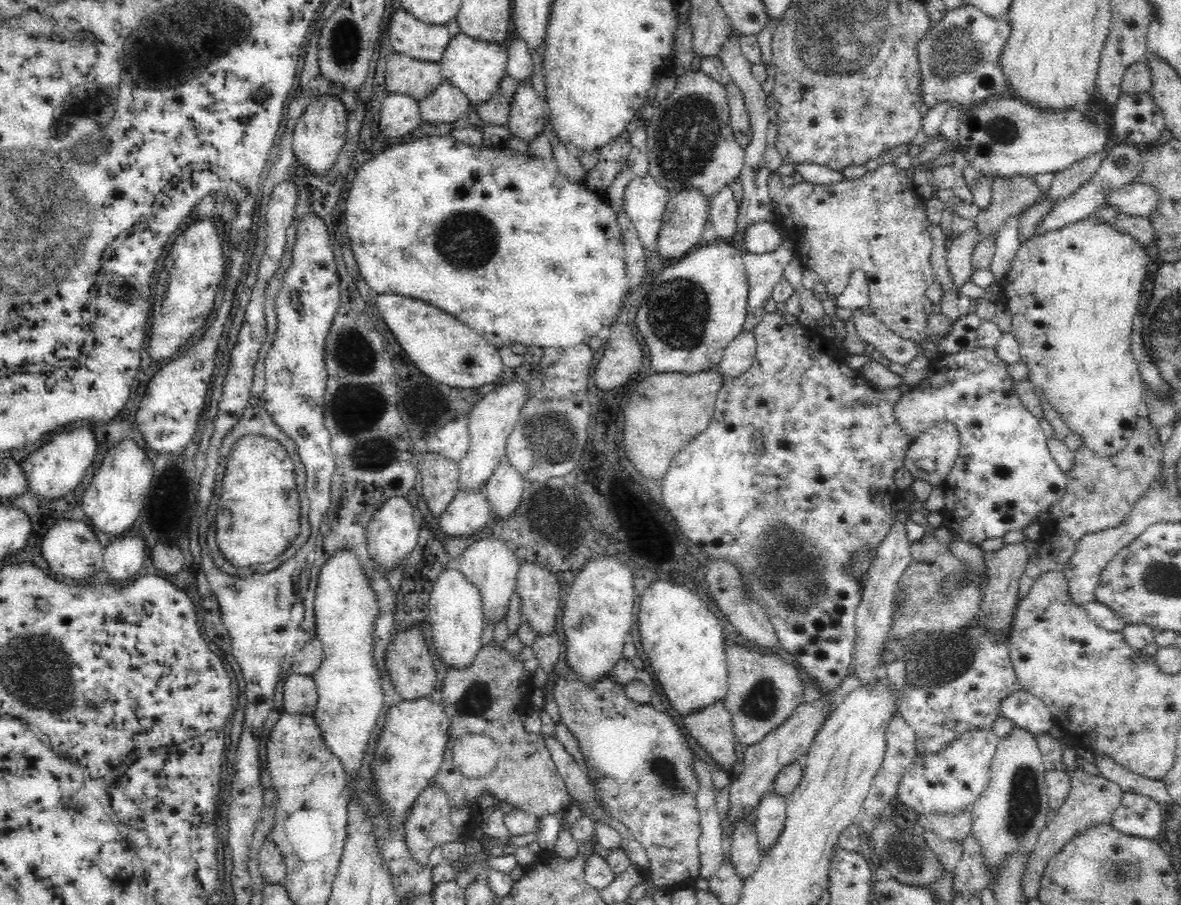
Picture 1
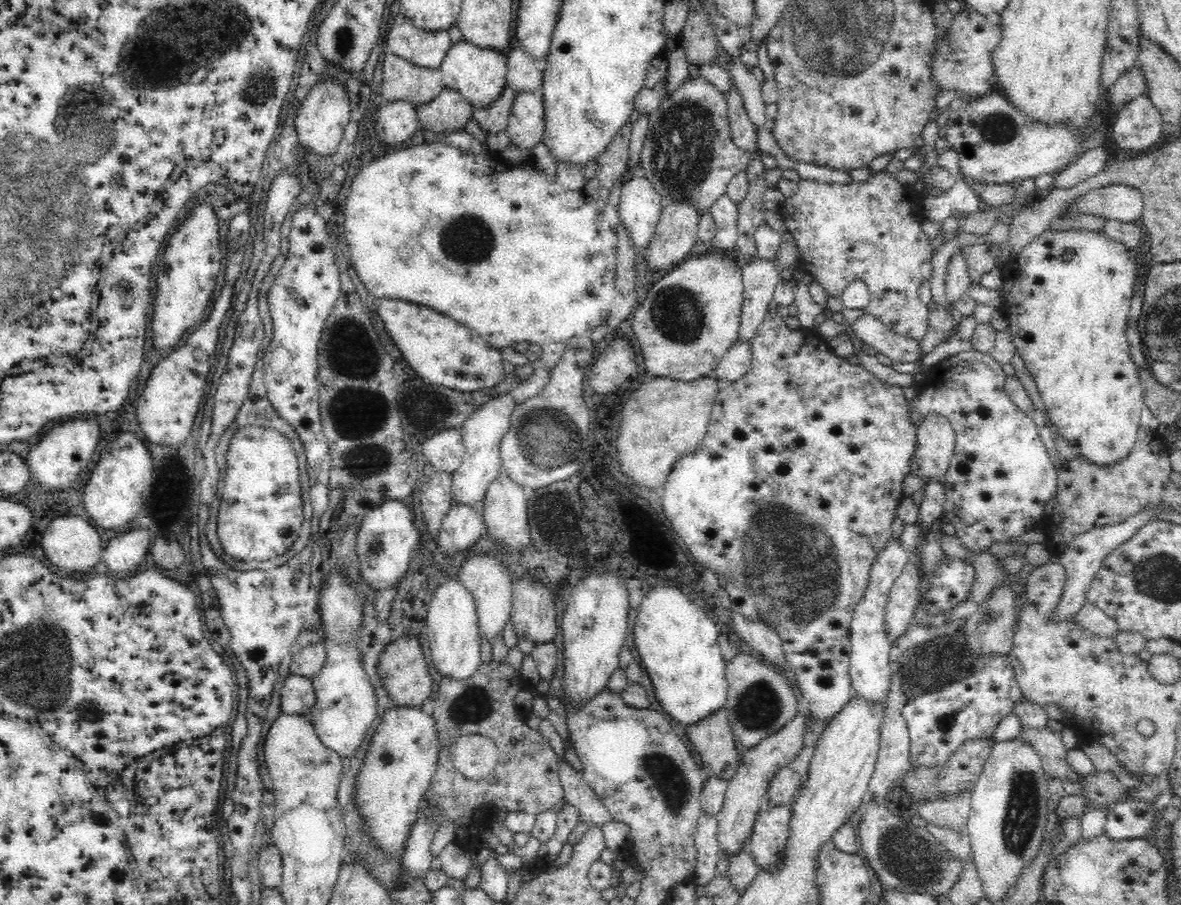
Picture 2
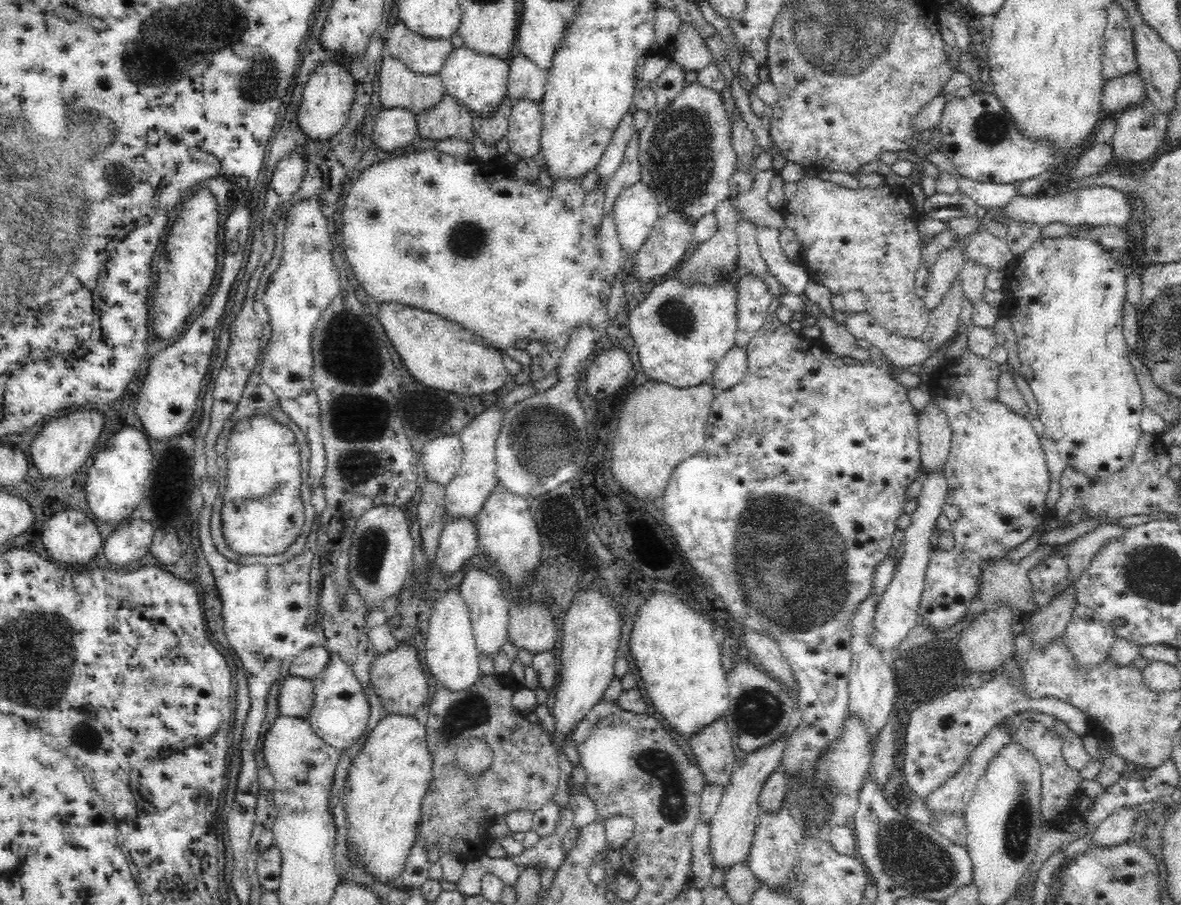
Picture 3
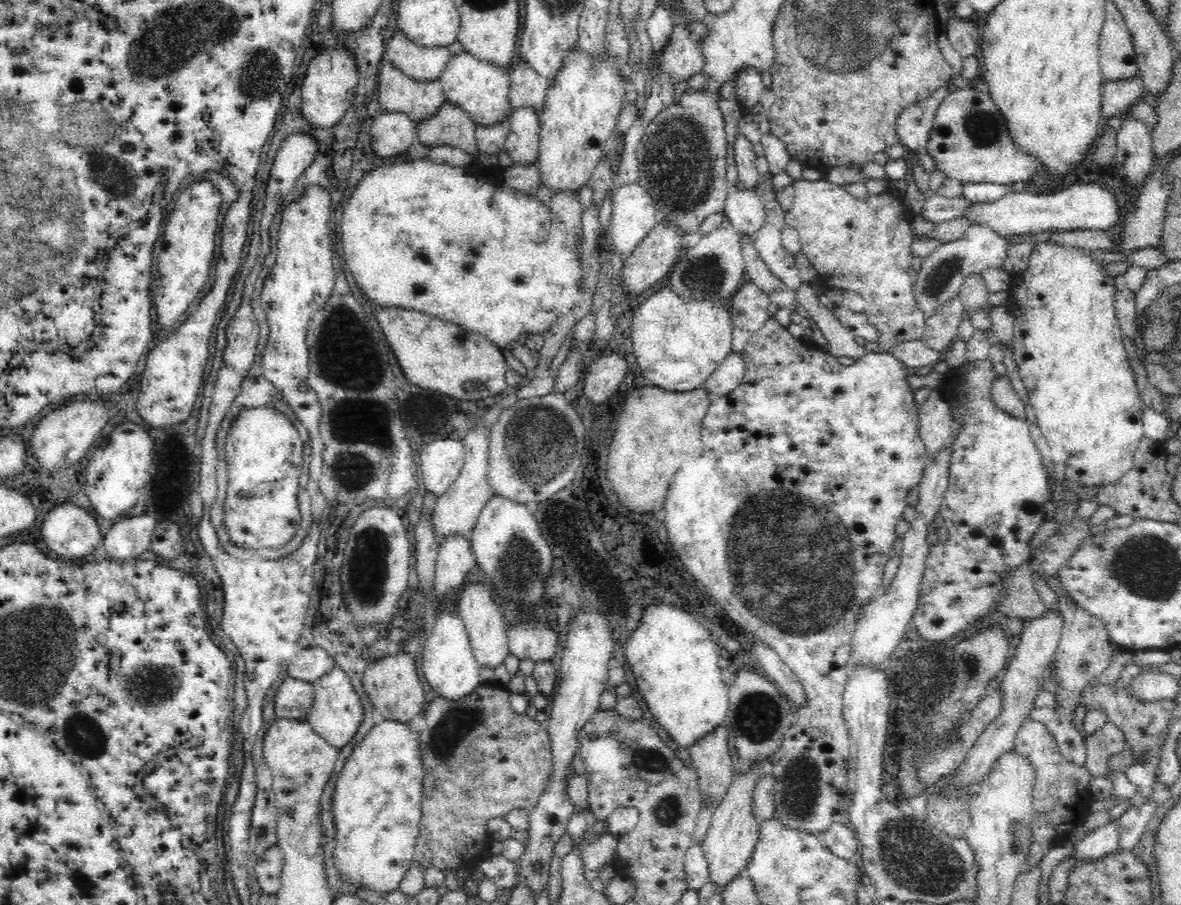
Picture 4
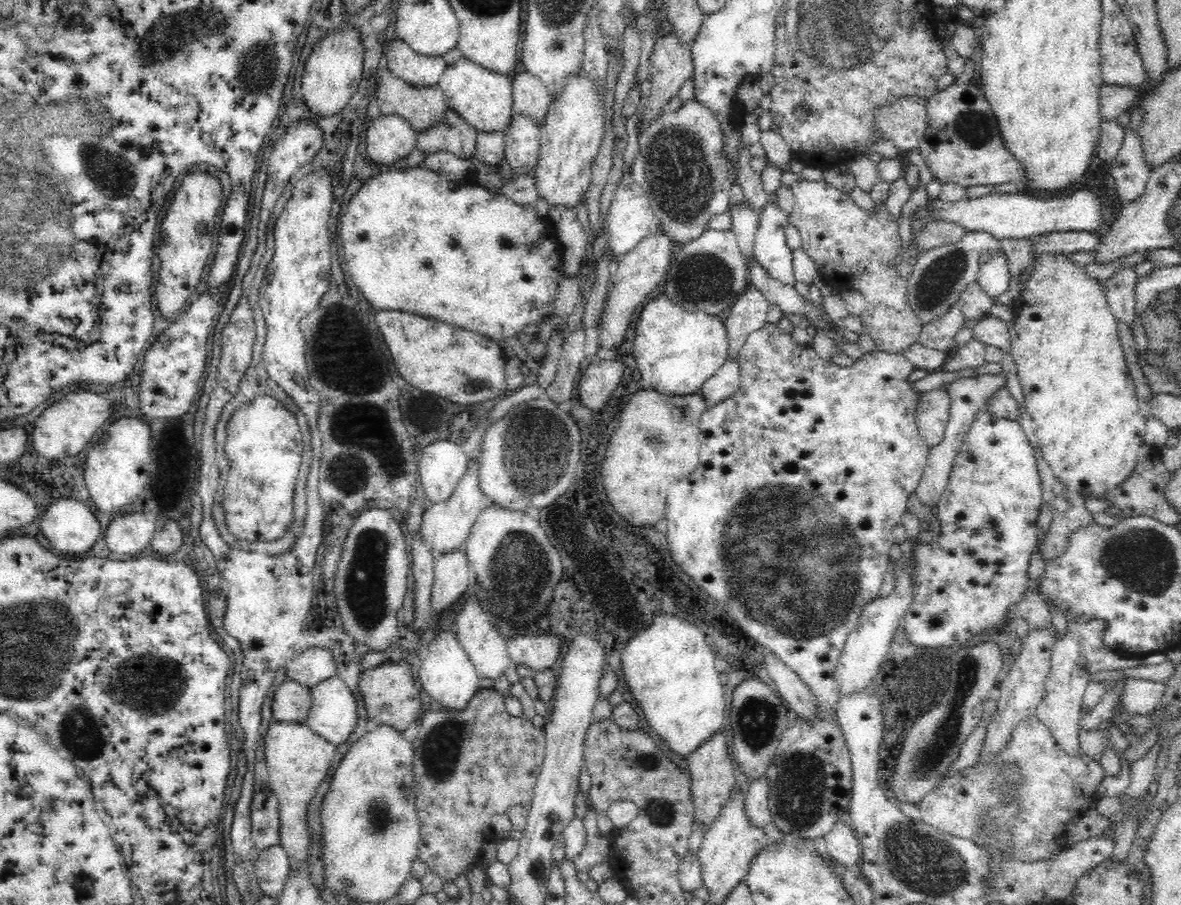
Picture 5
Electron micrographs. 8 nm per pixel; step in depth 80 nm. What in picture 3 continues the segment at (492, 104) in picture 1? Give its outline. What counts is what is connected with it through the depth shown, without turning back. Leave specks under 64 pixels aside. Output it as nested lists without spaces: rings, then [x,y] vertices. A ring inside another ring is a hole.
[[[506,94],[500,102],[500,106],[494,110],[490,116],[478,116],[472,114],[472,126],[476,134],[482,138],[486,144],[495,145],[505,138],[508,128],[508,120],[513,107],[513,100]]]

